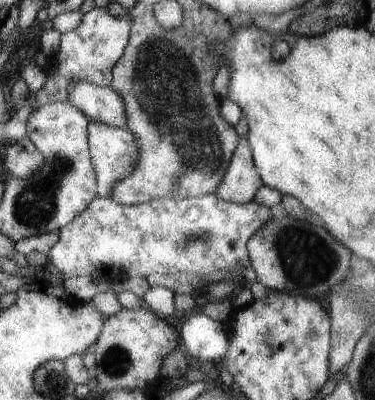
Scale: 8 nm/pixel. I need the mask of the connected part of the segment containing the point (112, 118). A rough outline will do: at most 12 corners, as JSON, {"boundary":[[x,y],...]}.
{"boundary":[[74,83],[68,100],[90,122],[127,127],[112,86]]}

